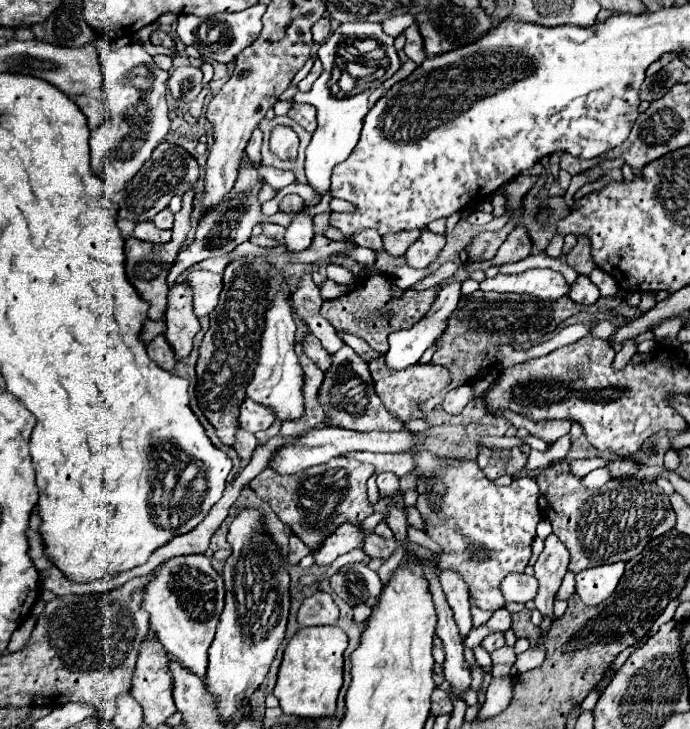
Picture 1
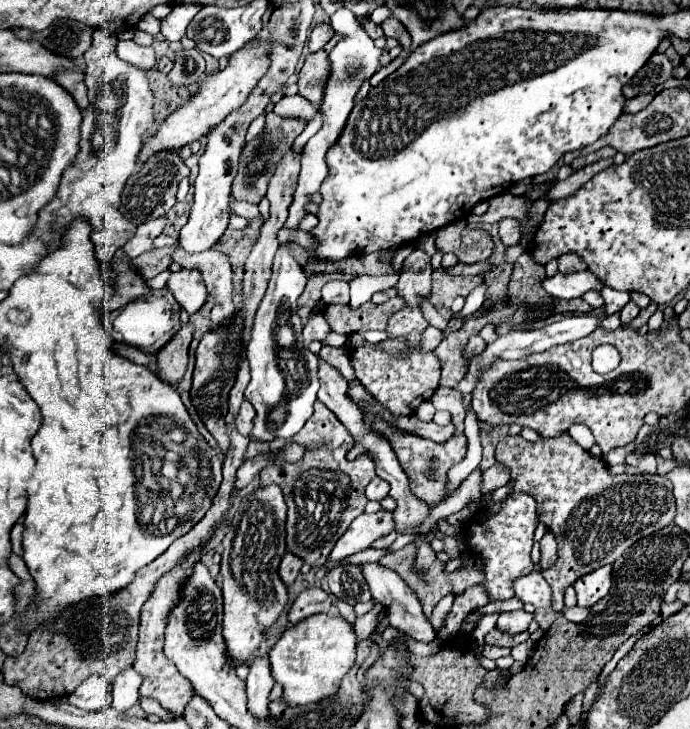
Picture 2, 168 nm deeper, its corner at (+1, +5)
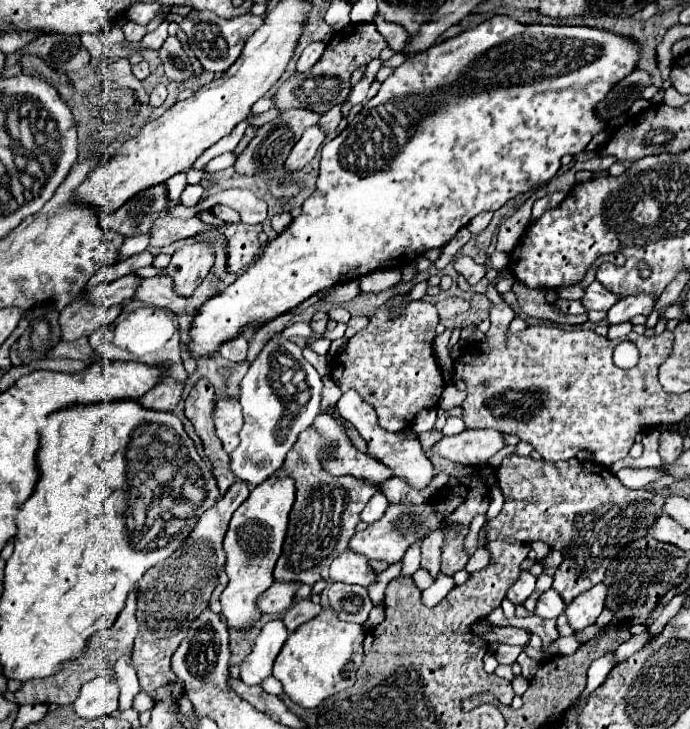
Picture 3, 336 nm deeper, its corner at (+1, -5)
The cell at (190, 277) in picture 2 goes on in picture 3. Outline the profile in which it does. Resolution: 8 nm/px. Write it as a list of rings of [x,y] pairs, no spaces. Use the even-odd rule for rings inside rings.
[[[167,276],[141,278],[133,300],[145,302],[155,308],[167,308],[175,314],[183,314],[185,304],[187,304],[187,298],[179,298],[175,294],[175,290],[171,290],[171,278],[167,278]]]

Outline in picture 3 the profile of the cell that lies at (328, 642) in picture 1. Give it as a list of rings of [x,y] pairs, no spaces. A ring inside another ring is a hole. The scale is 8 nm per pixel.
[[[323,608],[321,614],[289,634],[275,658],[273,676],[283,684],[283,692],[293,702],[303,708],[315,708],[325,698],[355,684],[357,670],[363,664],[363,638],[365,630],[361,624],[343,622],[333,608]]]

